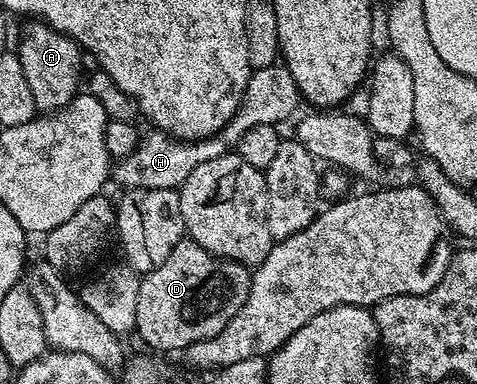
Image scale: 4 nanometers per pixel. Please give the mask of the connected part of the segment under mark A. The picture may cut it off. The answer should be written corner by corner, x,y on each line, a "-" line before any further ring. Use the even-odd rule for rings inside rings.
36,18
24,28
24,33
20,36
20,48
18,47
18,55
22,62
22,71
26,73
26,82
30,82
30,90
34,93
34,102
37,109
41,113
51,114
56,111
57,108
64,108
72,97
77,95
79,86
82,84
82,76
80,80
80,55
82,55
82,49
79,44
76,43
72,37
67,36
64,32
59,32
45,24
43,20

